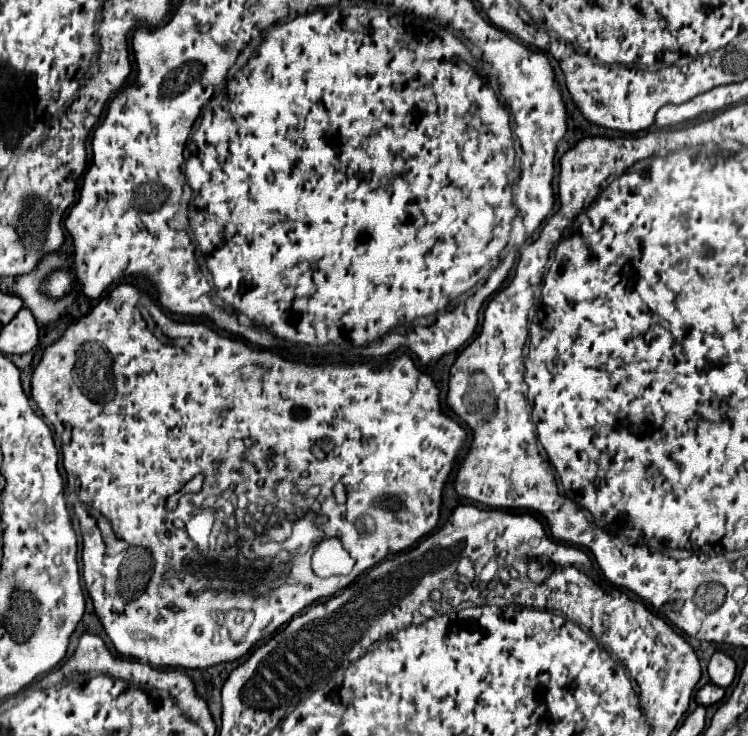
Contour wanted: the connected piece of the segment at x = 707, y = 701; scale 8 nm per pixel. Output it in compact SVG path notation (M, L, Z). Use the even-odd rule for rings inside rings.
M705 684L705 686L697 692L695 700L697 700L697 704L701 704L701 706L711 706L711 704L717 704L717 702L723 698L723 694L725 694L723 688L719 688L719 686L715 686L715 684Z

